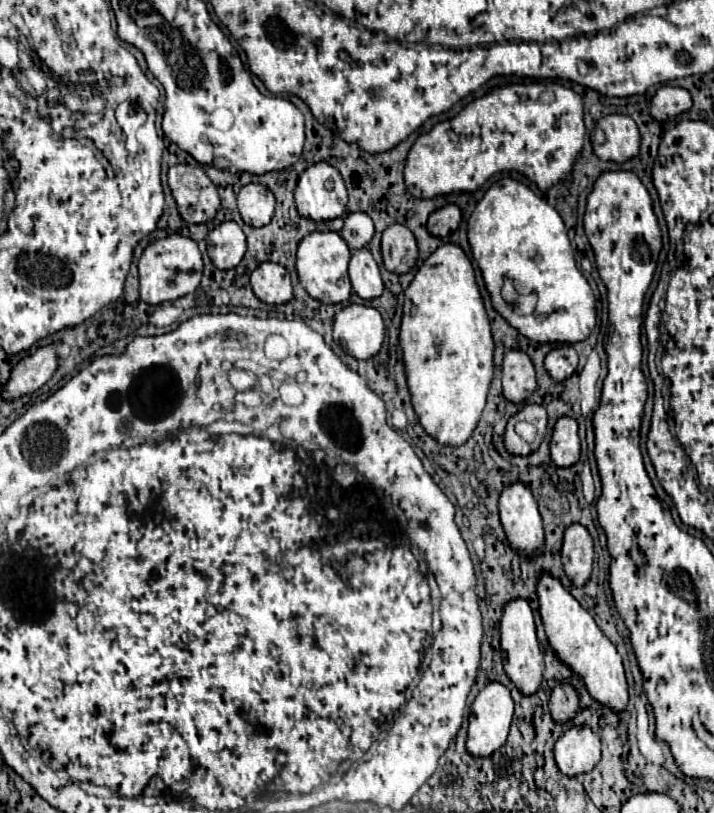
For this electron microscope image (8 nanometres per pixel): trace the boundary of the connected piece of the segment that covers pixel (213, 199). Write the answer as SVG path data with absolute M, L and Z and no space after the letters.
M173 165L169 169L169 187L179 215L187 223L209 223L221 207L217 187L201 167Z

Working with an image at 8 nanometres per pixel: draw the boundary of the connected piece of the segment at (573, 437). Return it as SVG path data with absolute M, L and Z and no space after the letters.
M561 417L555 423L551 439L551 459L557 467L571 467L579 461L579 435L577 421L571 417Z

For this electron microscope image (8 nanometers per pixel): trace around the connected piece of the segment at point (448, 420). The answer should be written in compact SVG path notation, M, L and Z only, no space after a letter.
M441 245L419 267L405 291L399 345L421 427L441 445L463 445L479 423L493 381L493 339L473 265L461 247Z

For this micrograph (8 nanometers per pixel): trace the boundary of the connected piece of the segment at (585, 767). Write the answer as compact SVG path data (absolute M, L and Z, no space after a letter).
M571 727L555 743L555 763L567 777L589 773L601 759L601 741L593 731L583 727Z

